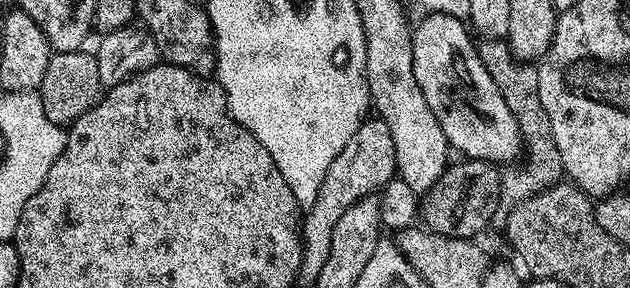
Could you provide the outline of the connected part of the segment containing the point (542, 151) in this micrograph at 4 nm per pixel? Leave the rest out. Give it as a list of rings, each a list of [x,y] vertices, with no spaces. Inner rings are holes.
[[[482,39],[477,44],[477,53],[487,74],[491,74],[495,86],[499,86],[499,94],[503,94],[503,102],[507,102],[507,110],[511,110],[521,131],[523,159],[516,166],[506,167],[501,172],[501,202],[502,205],[512,206],[544,188],[562,183],[561,155],[551,134],[547,110],[543,110],[543,102],[539,102],[539,74],[536,67],[532,63],[516,60],[505,40]]]

